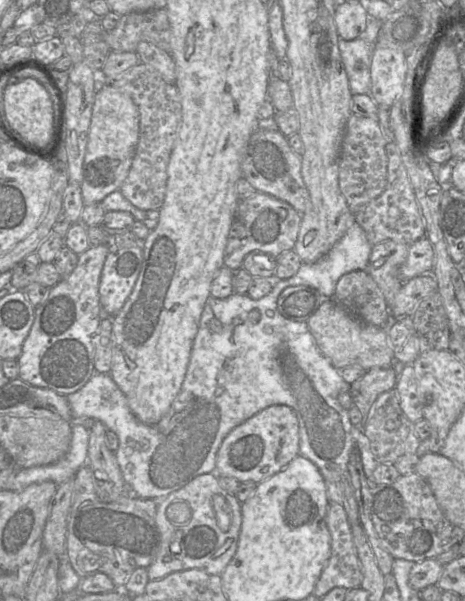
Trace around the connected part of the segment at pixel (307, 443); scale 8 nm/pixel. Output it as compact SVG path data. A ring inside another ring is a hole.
M353 221L345 234L334 244L334 246L318 261L313 263L303 263L301 264L299 270L297 273L288 278L288 279L273 279L273 286L271 291L265 295L264 297L260 299L252 299L247 294L237 294L232 293L230 296L224 299L218 299L213 296L209 296L206 302L206 305L203 309L203 312L201 314L200 323L198 332L194 338L191 355L189 364L187 367L187 372L185 375L185 378L183 380L181 389L172 402L171 406L169 407L166 414L161 418L160 421L158 421L155 424L145 424L141 422L131 411L128 400L126 395L122 392L122 390L118 387L118 385L114 382L110 374L103 374L103 373L97 373L93 374L93 376L89 379L89 381L78 391L71 393L67 395L67 399L72 411L72 415L75 421L78 421L82 418L94 418L95 420L100 420L105 424L105 426L108 428L108 430L113 430L119 439L119 446L118 449L115 451L116 459L119 463L120 469L122 471L123 477L125 481L130 486L132 492L134 495L140 497L140 498L150 498L150 499L161 499L168 494L170 494L173 491L176 491L183 486L185 486L187 483L189 483L192 479L194 479L196 476L204 474L204 473L213 473L216 470L216 457L217 452L220 448L220 445L223 441L223 439L228 435L228 433L255 415L256 413L260 412L266 407L269 407L271 405L276 404L283 404L291 407L294 412L296 413L296 416L298 418L299 423L299 453L308 459L310 459L320 470L321 474L323 475L326 482L328 481L342 481L345 477L349 477L348 472L348 461L350 454L354 450L358 450L360 453L363 470L364 473L369 480L369 482L372 483L372 476L375 468L379 464L377 460L375 459L371 447L370 447L370 441L367 438L367 436L364 434L364 431L362 430L362 426L356 426L351 423L349 412L347 409L345 409L338 401L338 395L342 391L350 391L350 384L347 383L341 376L341 372L336 369L331 362L326 358L320 349L318 348L314 337L312 336L311 332L309 331L307 322L297 322L293 320L289 320L285 317L283 317L278 309L277 309L277 301L278 297L281 294L281 292L287 288L297 285L306 285L310 286L316 290L318 290L322 295L326 296L327 298L333 298L336 285L340 277L342 277L344 274L355 271L355 270L366 270L369 262L370 253L372 251L372 246L364 232L364 230L360 227L360 225ZM251 310L258 310L260 313L260 319L257 323L252 323L248 320L248 314ZM213 318L218 319L222 325L223 325L223 331L221 333L213 333L209 329L209 322Z

